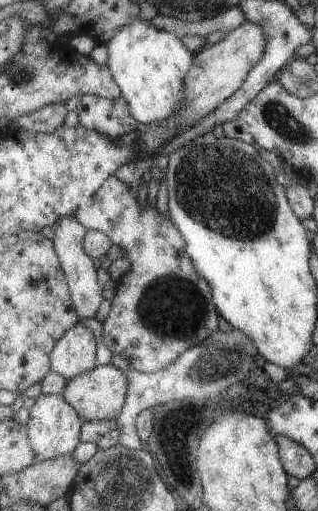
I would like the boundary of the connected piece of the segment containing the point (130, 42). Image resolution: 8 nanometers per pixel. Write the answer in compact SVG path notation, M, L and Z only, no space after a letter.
M135 17L130 23L119 27L113 37L104 43L107 49L106 65L139 126L166 119L178 111L185 99L183 83L193 59L176 36L166 33L166 30L158 31L149 20Z

